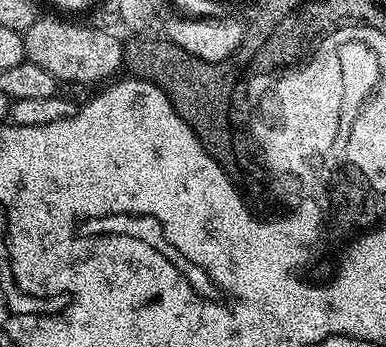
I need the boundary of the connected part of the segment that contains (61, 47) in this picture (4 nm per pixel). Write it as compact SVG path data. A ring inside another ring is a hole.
M40 16L32 28L24 31L24 54L29 61L40 64L40 68L52 72L59 83L102 82L113 79L117 70L123 69L123 43L104 28L77 26L62 18ZM111 77L111 78L110 78ZM105 78L110 78L106 79Z

